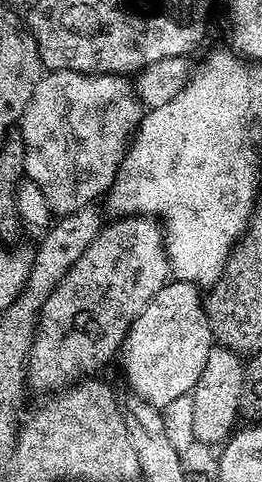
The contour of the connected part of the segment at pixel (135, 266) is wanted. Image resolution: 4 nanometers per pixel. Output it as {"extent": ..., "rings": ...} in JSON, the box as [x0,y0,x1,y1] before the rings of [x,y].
{"extent":[26,216,170,393],"rings":[[[122,216],[112,221],[102,226],[95,241],[70,266],[44,301],[26,363],[26,382],[32,390],[45,391],[43,393],[62,390],[82,375],[98,372],[95,370],[112,357],[114,360],[135,317],[170,280],[169,259],[161,225],[150,216]]]}

